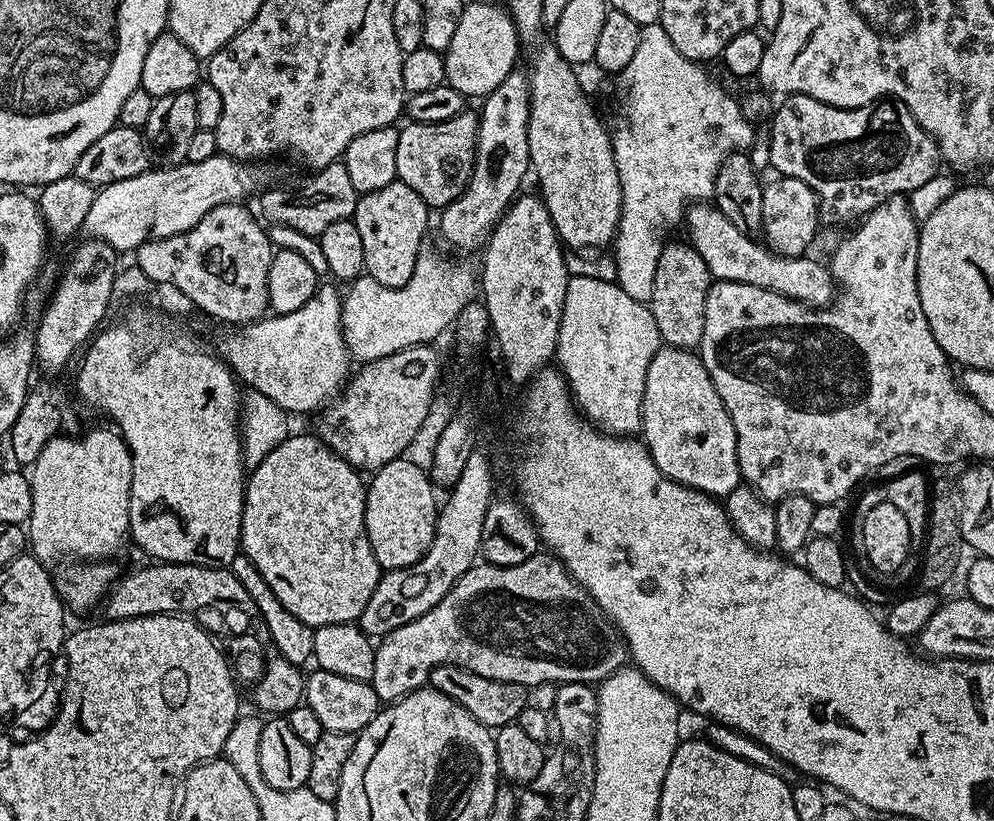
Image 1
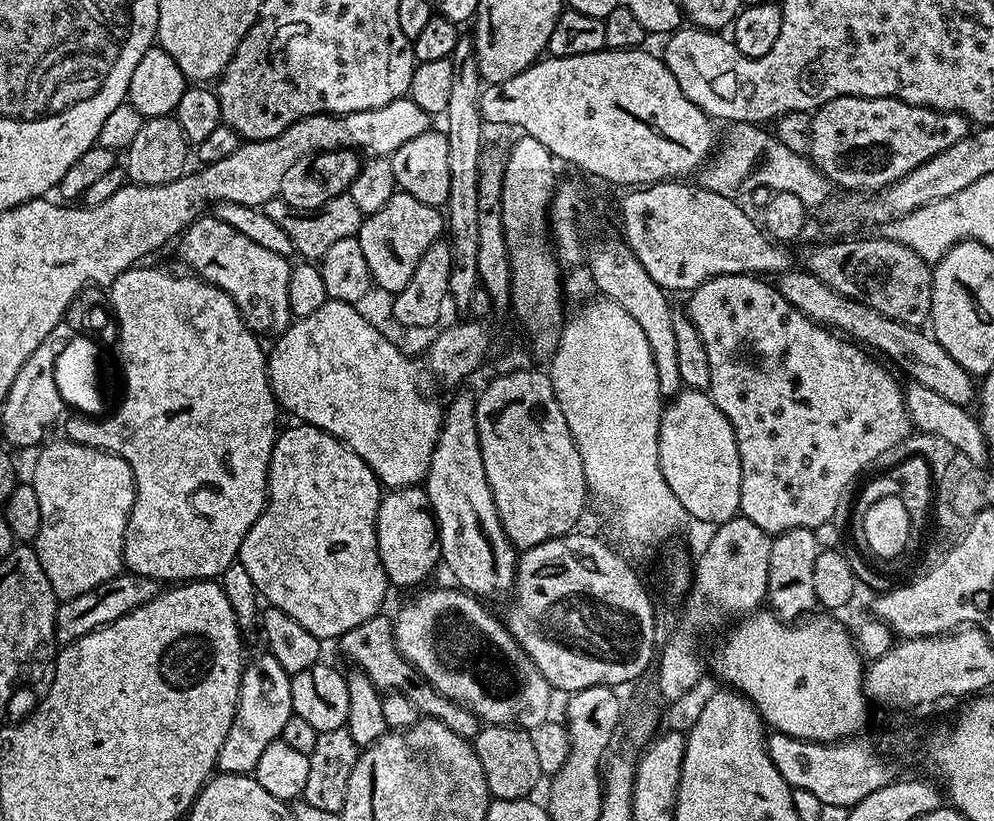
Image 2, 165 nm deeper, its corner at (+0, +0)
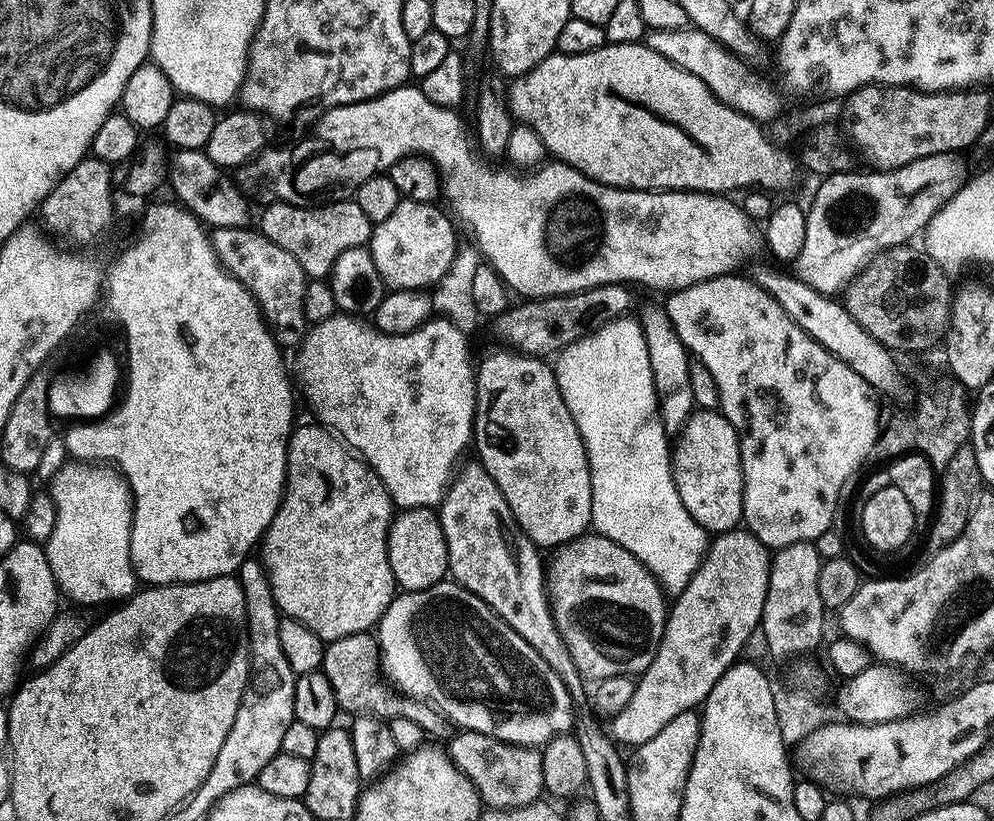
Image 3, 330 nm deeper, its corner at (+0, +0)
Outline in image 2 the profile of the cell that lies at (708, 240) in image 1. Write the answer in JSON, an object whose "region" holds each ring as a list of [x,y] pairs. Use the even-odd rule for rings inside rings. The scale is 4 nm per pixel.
{"region":[[[789,270],[783,273],[779,280],[778,287],[786,302],[793,304],[802,315],[809,316],[817,324],[827,326],[859,342],[873,353],[881,352],[876,353],[881,357],[889,356],[909,376],[909,381],[926,386],[926,390],[934,390],[934,394],[942,394],[942,398],[955,404],[968,406],[971,405],[971,400],[973,403],[977,399],[977,381],[965,368],[958,366],[958,362],[954,362],[954,358],[946,354],[946,350],[937,342],[935,336],[927,331],[903,324],[894,318],[886,318],[886,314],[878,314],[878,310],[830,290],[830,286],[826,286],[819,278],[806,271]]]}

